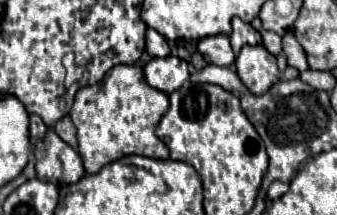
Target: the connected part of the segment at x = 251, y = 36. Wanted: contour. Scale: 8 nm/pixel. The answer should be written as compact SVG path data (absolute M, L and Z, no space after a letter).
M234 17L232 19L232 35L230 43L234 53L240 53L244 45L260 45L260 31L256 31L250 23L244 23L242 19Z

